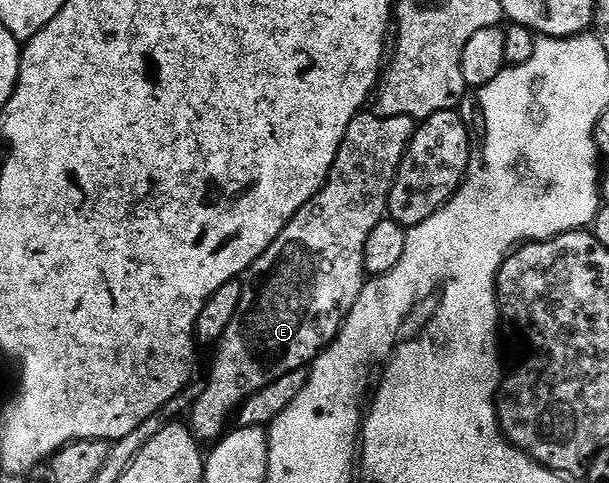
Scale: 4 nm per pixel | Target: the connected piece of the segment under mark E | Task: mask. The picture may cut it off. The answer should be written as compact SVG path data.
M360 114L349 122L345 138L337 150L337 158L329 170L327 180L315 197L277 234L277 238L243 273L243 297L229 330L219 339L214 349L215 361L211 364L211 377L207 385L189 408L189 427L196 440L215 442L228 431L227 419L238 413L239 407L257 390L265 390L269 382L285 378L285 374L306 369L317 359L323 349L335 341L344 320L353 310L365 283L363 263L365 242L373 226L387 216L387 199L395 181L395 171L403 160L407 143L413 138L416 121L402 116L385 118L374 114Z

